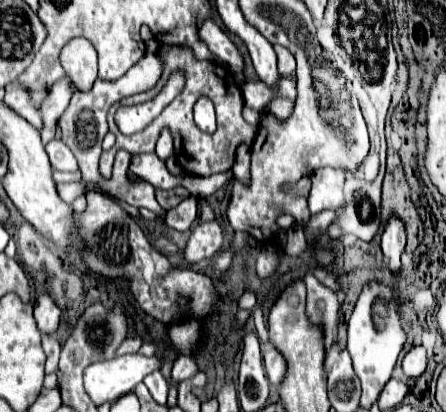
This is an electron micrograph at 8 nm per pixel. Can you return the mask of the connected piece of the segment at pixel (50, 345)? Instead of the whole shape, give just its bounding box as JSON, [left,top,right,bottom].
[42,336,60,374]

